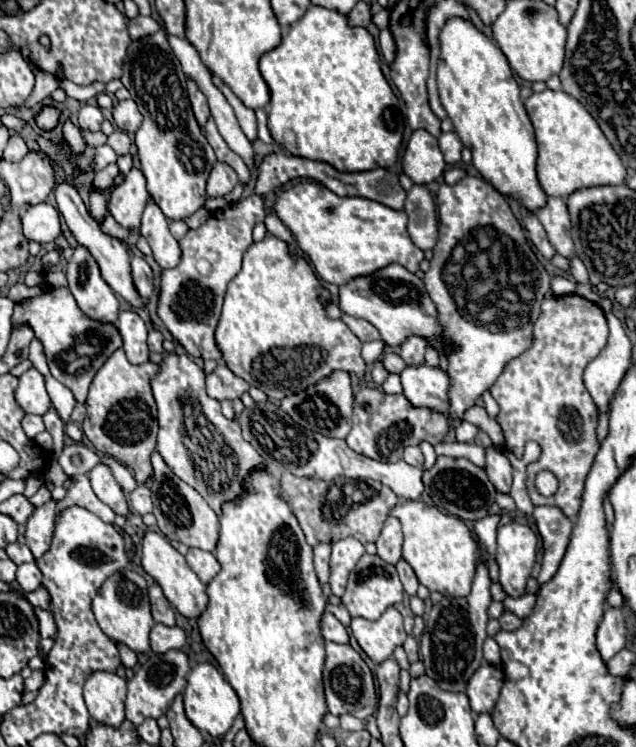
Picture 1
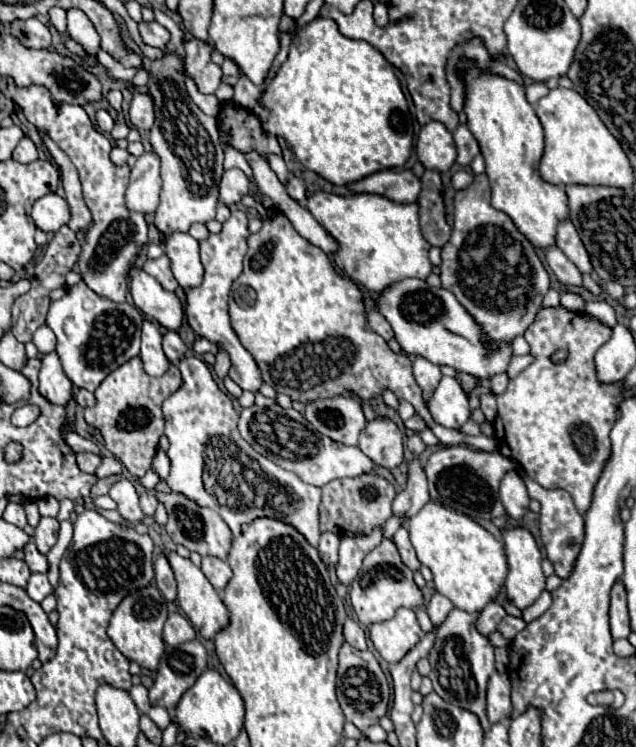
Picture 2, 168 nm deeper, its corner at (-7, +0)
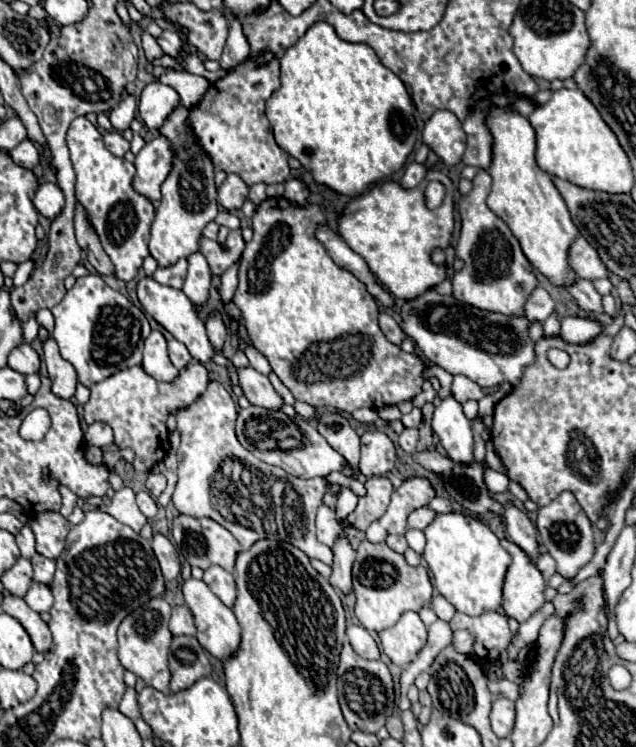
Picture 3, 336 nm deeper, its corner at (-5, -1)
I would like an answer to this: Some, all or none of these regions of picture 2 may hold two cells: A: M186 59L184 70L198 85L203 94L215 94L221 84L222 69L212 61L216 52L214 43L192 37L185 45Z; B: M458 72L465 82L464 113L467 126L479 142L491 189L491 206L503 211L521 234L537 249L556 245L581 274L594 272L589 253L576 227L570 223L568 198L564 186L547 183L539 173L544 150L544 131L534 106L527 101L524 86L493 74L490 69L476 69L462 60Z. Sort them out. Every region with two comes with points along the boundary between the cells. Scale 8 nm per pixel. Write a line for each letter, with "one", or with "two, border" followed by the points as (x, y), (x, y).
A: one
B: two, border (568, 220), (562, 221), (556, 227), (556, 244)

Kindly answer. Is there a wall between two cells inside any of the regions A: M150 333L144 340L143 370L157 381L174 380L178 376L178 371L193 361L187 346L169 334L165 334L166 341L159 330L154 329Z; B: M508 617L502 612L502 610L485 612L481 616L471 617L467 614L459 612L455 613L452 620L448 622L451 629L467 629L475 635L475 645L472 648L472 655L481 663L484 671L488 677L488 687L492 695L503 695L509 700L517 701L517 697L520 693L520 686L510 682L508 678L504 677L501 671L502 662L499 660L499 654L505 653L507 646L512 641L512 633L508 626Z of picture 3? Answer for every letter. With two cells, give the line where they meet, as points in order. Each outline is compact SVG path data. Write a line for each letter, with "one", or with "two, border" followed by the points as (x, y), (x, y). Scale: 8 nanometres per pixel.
A: two, border (166, 341), (167, 355), (170, 362), (178, 370)
B: one

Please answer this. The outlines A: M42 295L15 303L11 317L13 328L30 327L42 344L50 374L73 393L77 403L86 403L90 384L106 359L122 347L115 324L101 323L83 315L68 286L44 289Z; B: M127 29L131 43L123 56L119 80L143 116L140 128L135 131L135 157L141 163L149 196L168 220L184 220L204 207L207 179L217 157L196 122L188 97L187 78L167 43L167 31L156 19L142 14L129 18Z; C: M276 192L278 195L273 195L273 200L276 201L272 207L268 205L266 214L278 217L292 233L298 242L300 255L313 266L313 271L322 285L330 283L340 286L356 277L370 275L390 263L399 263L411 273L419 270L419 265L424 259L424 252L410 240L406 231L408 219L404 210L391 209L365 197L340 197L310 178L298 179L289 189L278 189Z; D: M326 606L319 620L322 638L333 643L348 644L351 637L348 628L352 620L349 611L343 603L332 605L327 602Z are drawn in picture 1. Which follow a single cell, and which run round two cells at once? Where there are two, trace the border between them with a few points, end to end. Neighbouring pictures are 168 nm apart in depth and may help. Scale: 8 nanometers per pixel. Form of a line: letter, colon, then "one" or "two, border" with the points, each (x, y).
A: one
B: two, border (161, 26), (151, 34), (131, 40)
C: one
D: two, border (325, 610), (328, 610), (347, 629)

